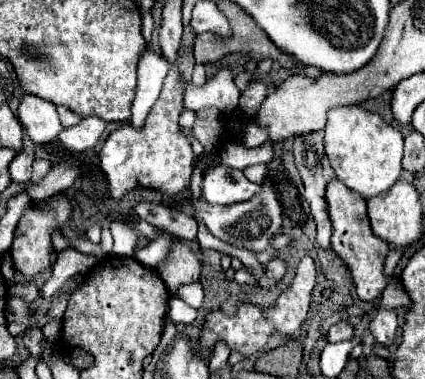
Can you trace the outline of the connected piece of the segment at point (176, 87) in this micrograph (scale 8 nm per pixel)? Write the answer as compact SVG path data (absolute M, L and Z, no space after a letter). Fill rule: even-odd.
M172 68L164 80L158 102L152 106L146 118L144 128L132 130L132 126L126 124L108 136L104 148L100 150L100 166L110 182L112 200L120 202L134 186L152 186L166 194L178 194L188 186L194 168L194 154L188 138L178 126L178 116L182 112L182 86L178 80L180 72L178 68Z

